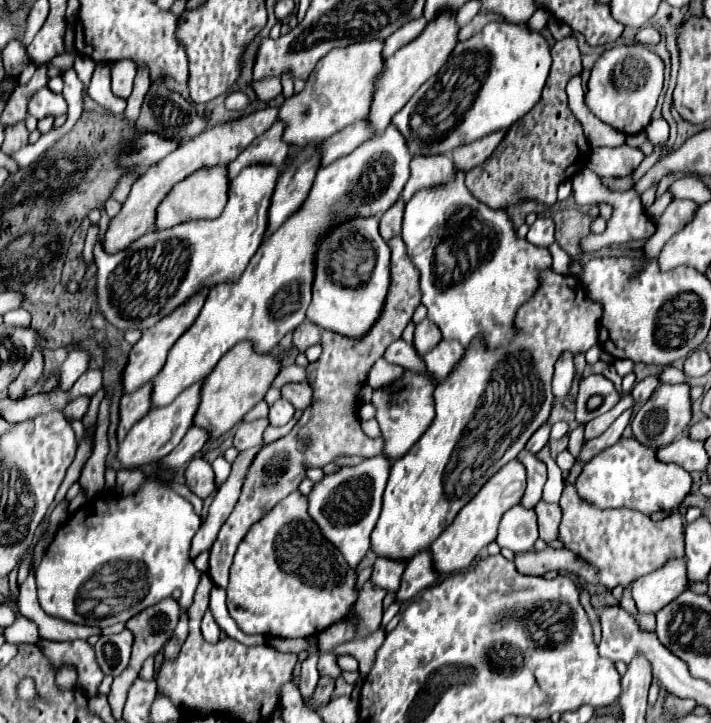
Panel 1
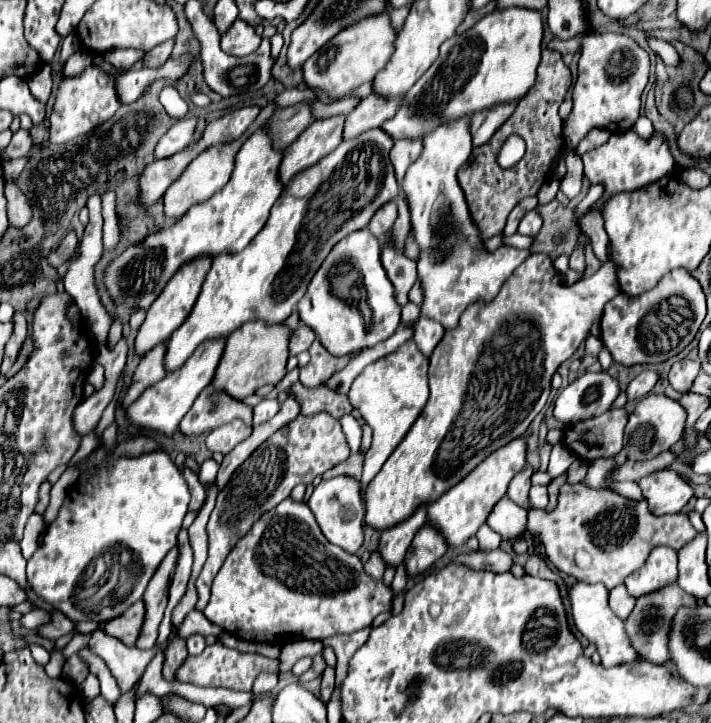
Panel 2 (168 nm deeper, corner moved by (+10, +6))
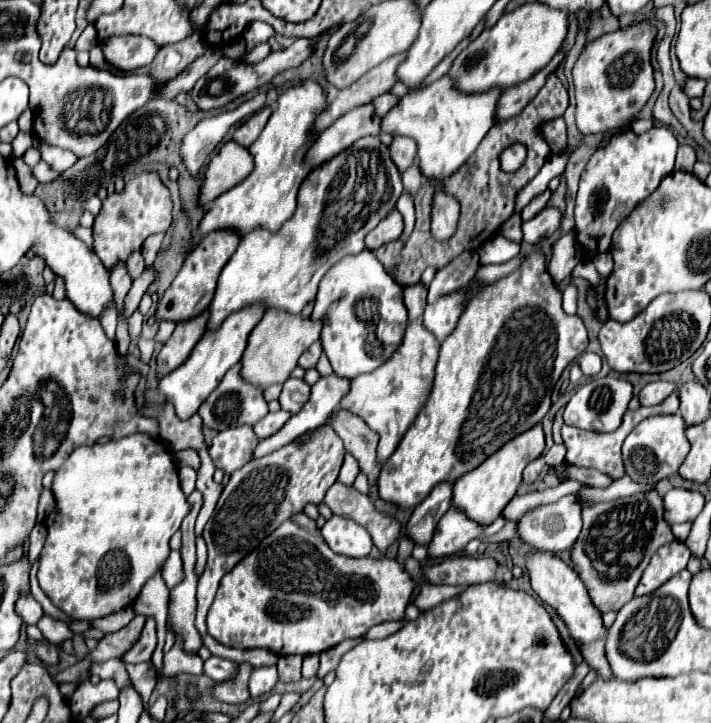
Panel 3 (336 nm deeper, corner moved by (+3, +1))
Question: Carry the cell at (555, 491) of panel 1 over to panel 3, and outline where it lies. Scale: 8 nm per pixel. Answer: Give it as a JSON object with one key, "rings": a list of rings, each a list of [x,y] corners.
{"rings":[[[567,481],[567,483],[561,483],[557,485],[555,489],[545,489],[545,491],[533,491],[533,493],[527,493],[527,495],[515,495],[509,505],[503,509],[503,517],[507,521],[513,521],[513,519],[519,519],[521,515],[525,515],[529,509],[537,507],[537,505],[543,505],[543,503],[549,503],[549,501],[559,501],[563,495],[567,493],[577,493],[583,485],[577,481]]]}

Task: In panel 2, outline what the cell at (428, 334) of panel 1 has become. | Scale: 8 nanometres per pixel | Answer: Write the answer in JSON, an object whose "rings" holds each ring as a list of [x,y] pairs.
{"rings":[[[408,302],[404,308],[402,308],[402,322],[404,324],[416,324],[418,322],[418,316],[420,316],[420,308],[412,302]]]}

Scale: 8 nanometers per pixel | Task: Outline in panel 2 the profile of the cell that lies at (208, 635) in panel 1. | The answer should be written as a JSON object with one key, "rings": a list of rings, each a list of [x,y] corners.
{"rings":[[[192,634],[192,636],[188,636],[186,642],[188,642],[188,652],[190,654],[200,654],[206,646],[206,638],[202,634]]]}

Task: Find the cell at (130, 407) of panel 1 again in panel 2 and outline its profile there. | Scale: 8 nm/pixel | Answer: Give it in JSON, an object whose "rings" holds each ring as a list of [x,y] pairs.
{"rings":[[[166,342],[156,346],[154,350],[150,350],[138,364],[134,376],[132,376],[132,384],[126,388],[124,398],[122,398],[122,408],[130,406],[148,386],[156,384],[158,380],[162,380],[166,376],[164,370],[164,352],[166,352]]]}

